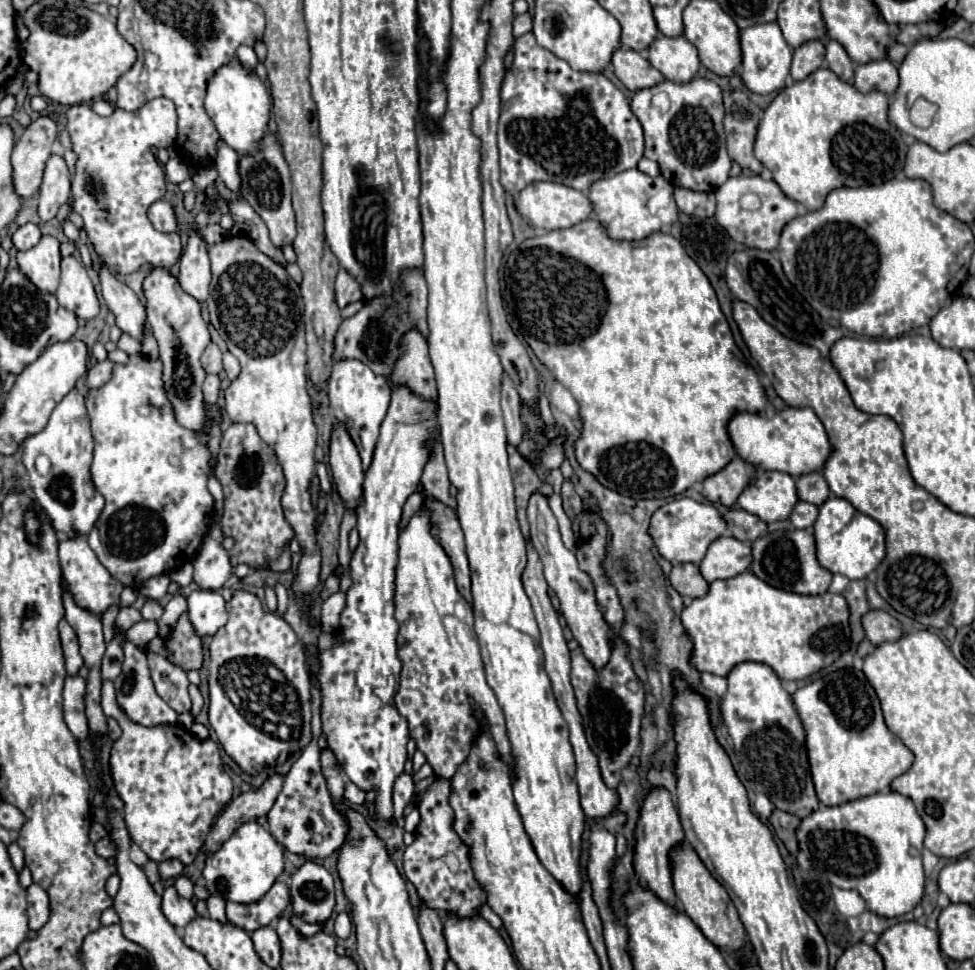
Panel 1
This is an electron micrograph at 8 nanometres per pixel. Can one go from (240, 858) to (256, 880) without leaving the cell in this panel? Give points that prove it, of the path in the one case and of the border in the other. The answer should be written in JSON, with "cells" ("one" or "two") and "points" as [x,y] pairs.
{"cells":"one","points":[[246,871]]}

